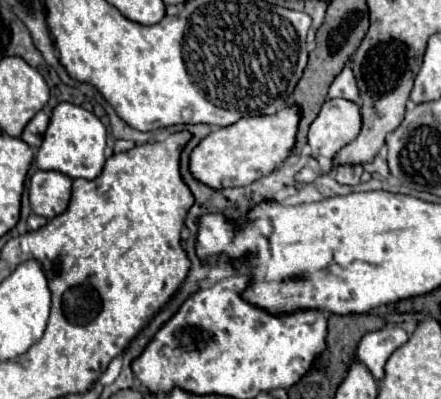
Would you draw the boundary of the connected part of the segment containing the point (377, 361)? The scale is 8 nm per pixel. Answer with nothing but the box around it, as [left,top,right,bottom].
[356,327,408,383]

